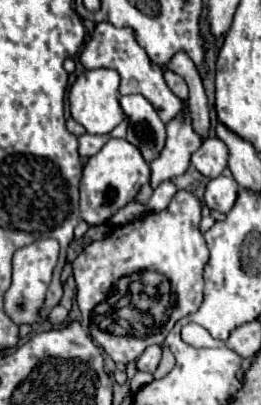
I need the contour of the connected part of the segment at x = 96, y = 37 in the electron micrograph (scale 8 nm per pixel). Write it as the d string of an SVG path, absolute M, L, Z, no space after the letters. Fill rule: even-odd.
M98 23L94 29L94 35L90 39L90 43L86 43L84 51L80 53L80 61L86 69L114 69L120 75L120 93L128 95L128 93L140 93L144 95L152 107L158 111L158 117L164 123L170 123L170 119L176 119L182 111L184 111L184 101L178 99L166 85L164 77L162 77L162 67L152 65L152 61L148 59L146 51L136 43L132 29L118 29L110 23Z

